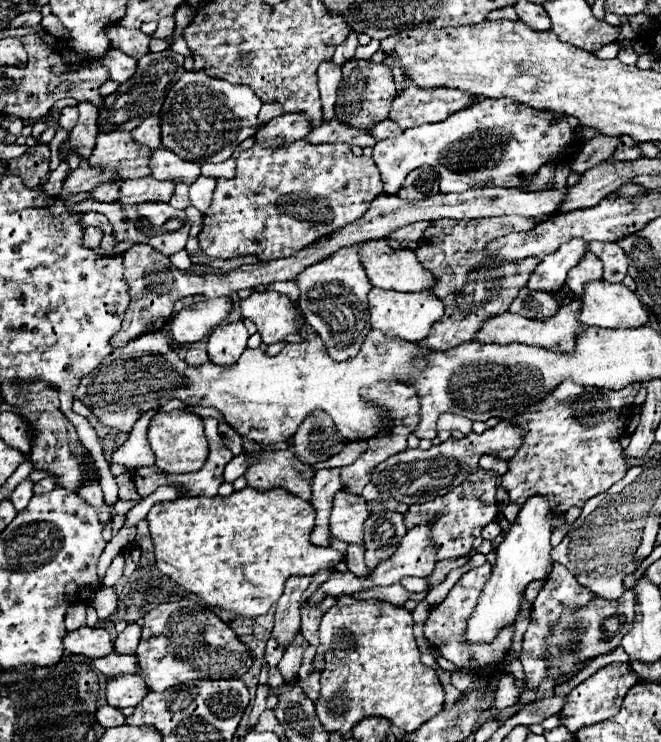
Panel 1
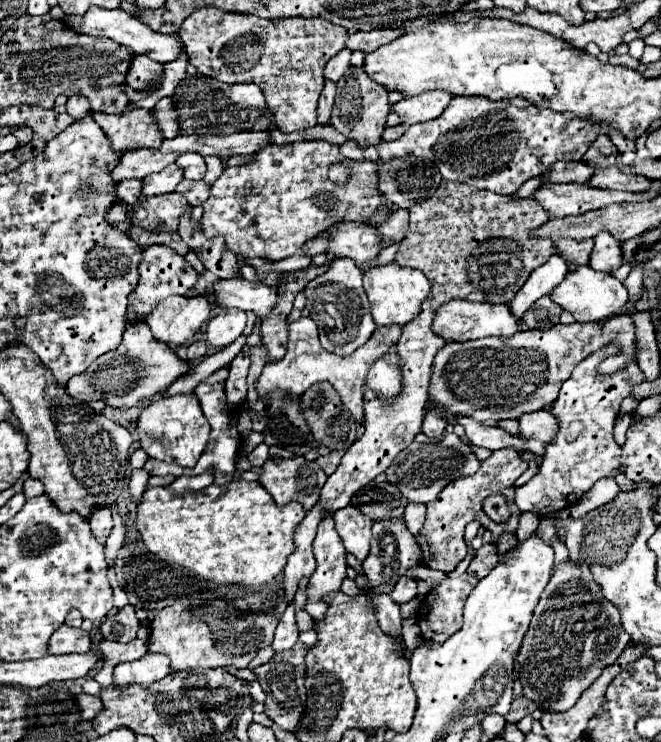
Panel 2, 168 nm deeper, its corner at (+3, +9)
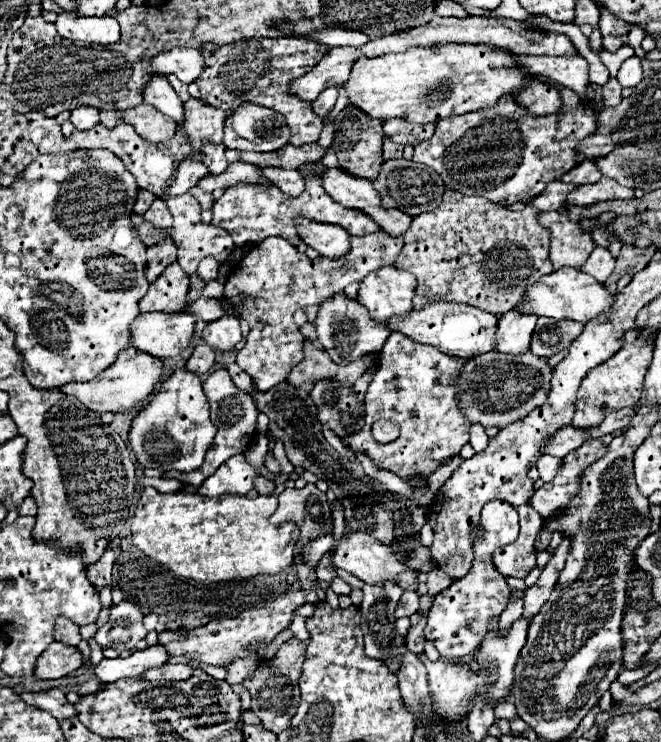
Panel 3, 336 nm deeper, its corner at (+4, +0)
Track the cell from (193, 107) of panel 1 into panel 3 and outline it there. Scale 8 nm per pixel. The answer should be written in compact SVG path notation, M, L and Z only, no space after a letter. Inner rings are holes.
M255 102L239 104L225 120L223 144L237 150L273 152L289 142L289 128L279 112Z

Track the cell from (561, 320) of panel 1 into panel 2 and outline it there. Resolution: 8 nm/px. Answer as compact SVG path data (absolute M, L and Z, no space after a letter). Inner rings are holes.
M452 299L444 305L438 307L434 321L432 321L432 331L440 335L446 341L470 341L470 339L482 339L482 337L492 337L492 335L514 335L520 331L522 323L516 323L512 319L512 313L508 313L508 305L492 305L492 303L476 303L476 301L466 301L466 299Z

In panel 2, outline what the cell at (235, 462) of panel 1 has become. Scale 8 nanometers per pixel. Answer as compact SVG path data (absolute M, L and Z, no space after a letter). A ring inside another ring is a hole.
M260 443L250 455L248 455L248 459L250 459L250 463L254 465L254 467L262 467L264 465L264 461L268 459L268 447L264 447L264 443Z

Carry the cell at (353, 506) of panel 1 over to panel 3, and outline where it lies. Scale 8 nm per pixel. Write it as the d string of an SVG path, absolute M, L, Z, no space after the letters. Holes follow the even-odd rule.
M347 532L347 534L343 534L337 548L335 548L333 564L341 570L355 574L357 578L361 578L367 584L379 584L381 580L395 580L403 590L417 590L417 584L419 584L415 570L401 564L395 558L393 550L389 546L371 538L367 532Z

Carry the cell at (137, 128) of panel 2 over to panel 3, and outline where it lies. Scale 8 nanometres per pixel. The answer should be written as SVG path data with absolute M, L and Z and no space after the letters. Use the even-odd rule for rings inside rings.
M139 104L131 110L103 110L101 124L107 128L115 128L121 122L127 122L135 128L135 132L147 142L167 142L177 132L177 122L169 116L157 112L149 104Z

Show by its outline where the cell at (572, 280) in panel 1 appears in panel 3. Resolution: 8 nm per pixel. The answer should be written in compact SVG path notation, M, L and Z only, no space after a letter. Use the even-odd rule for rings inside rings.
M541 212L539 222L551 230L553 270L563 266L581 268L595 248L585 228L587 222L573 222L559 212Z

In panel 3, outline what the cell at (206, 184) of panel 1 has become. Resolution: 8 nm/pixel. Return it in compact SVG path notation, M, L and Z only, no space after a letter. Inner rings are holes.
M207 144L207 146L201 148L201 152L207 156L205 158L205 166L209 168L211 174L221 174L229 166L227 160L225 160L225 156L223 156L223 152L225 152L225 146L223 144L219 144L219 146Z

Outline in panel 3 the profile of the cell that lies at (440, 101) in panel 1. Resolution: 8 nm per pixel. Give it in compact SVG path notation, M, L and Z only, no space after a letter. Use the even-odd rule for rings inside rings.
M387 120L383 124L383 132L397 144L415 146L433 136L435 124L411 124L409 120Z

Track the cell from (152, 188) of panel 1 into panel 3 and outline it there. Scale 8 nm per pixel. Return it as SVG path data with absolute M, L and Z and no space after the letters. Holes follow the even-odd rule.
M185 160L179 164L177 172L175 172L175 178L171 182L171 186L167 190L163 190L165 196L179 196L179 194L185 194L191 186L195 186L205 174L209 174L207 166L203 162L191 162L191 160Z

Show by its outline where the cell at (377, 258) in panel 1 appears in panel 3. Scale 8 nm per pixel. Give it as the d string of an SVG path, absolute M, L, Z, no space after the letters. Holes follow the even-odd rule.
M299 218L297 228L299 228L301 240L325 258L337 260L339 256L345 256L351 250L353 236L345 228L339 228L335 224L311 222L305 218Z

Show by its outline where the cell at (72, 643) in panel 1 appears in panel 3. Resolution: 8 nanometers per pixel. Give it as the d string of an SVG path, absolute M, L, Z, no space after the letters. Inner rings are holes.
M53 642L43 656L39 656L39 662L35 664L35 678L47 680L47 678L59 678L65 674L75 672L83 664L83 654L79 648L71 648L63 642Z

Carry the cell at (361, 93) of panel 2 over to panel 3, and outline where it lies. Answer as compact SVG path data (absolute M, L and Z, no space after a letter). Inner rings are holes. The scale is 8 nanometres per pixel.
M347 106L341 110L341 114L335 120L335 138L331 148L335 150L339 158L339 166L355 176L363 176L373 180L383 164L381 148L383 148L383 122L381 120L369 120L367 114L359 112L355 106Z

